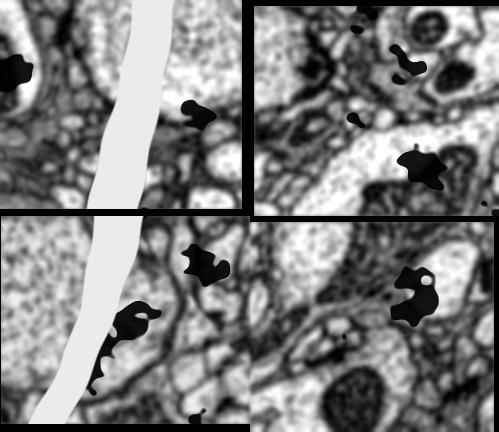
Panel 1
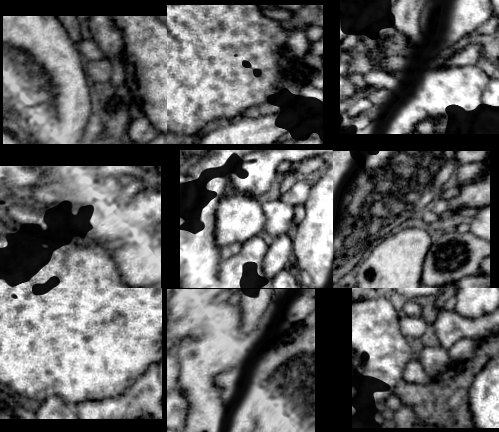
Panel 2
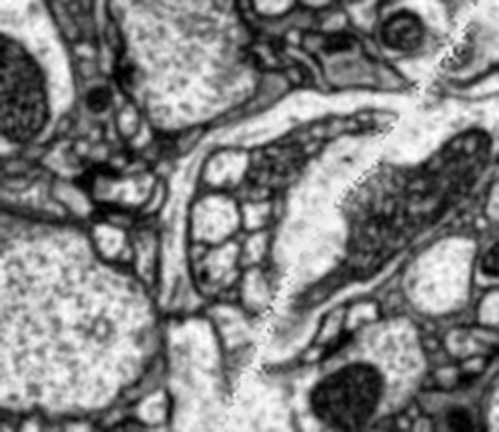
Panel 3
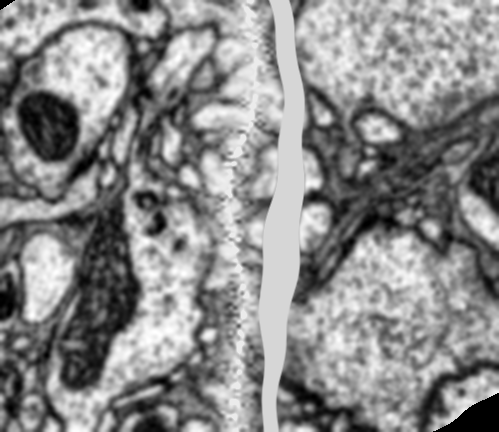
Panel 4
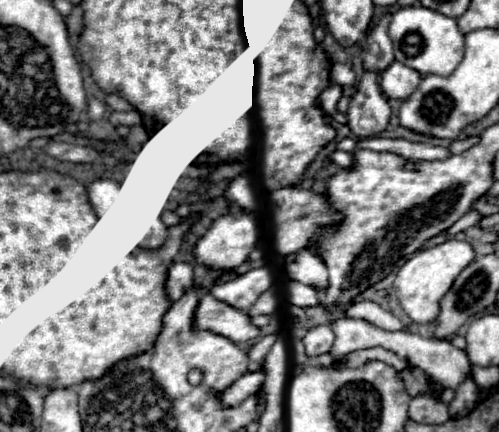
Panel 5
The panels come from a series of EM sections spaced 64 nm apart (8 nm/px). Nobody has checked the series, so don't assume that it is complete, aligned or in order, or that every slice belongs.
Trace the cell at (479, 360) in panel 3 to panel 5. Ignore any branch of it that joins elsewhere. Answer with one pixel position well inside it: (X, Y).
(485, 377)

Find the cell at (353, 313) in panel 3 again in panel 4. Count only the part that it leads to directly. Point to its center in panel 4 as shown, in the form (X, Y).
(108, 173)

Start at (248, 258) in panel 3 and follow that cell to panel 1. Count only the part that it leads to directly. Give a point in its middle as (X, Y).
(250, 255)

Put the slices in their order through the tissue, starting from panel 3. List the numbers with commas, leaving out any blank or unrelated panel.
3, 2, 1, 4, 5

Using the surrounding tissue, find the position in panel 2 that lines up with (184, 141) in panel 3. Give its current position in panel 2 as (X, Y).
(189, 138)

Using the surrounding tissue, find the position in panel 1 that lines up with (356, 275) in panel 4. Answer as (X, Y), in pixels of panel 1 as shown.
(206, 97)

